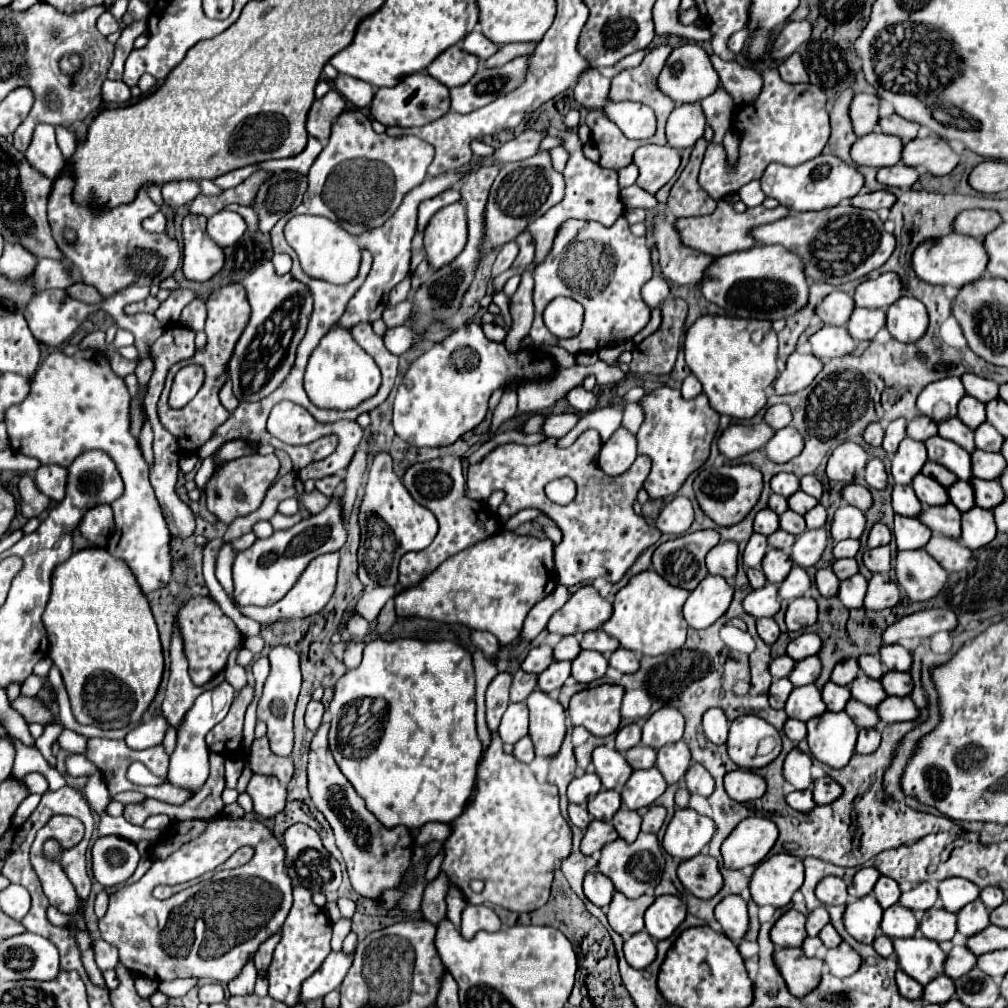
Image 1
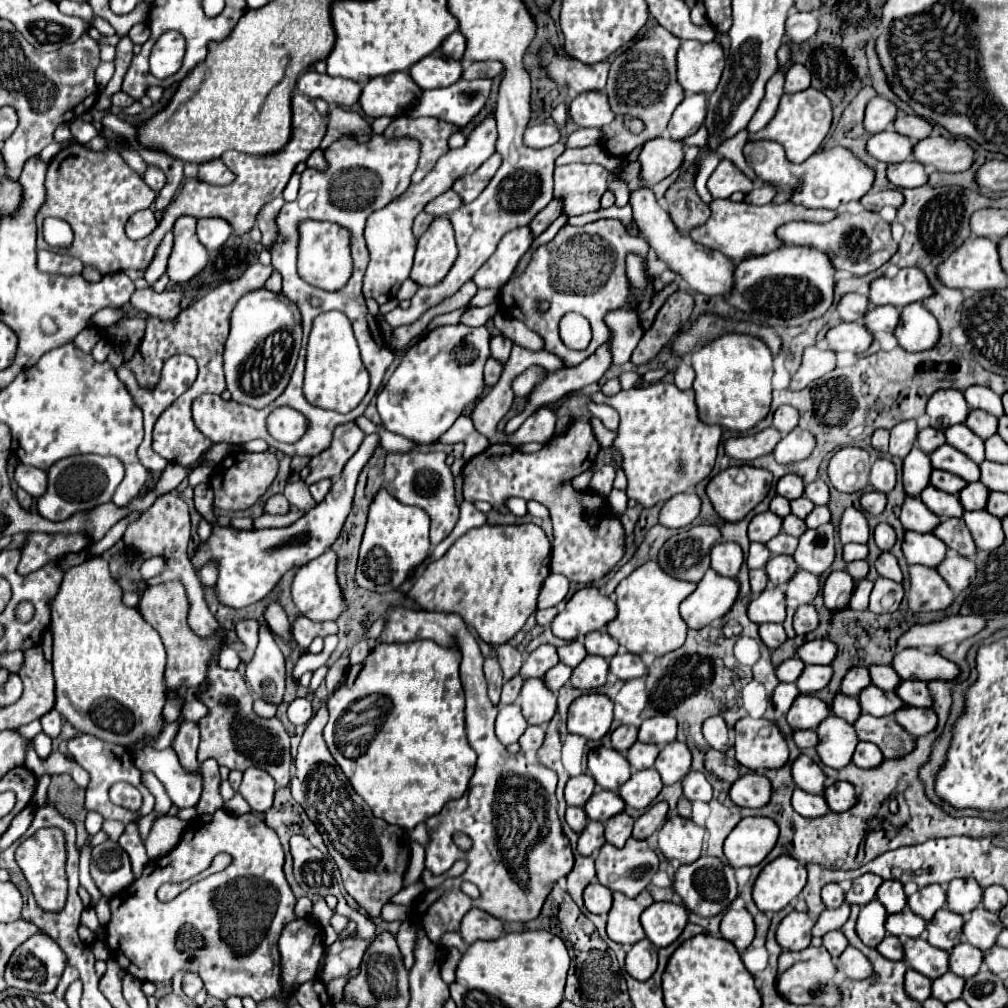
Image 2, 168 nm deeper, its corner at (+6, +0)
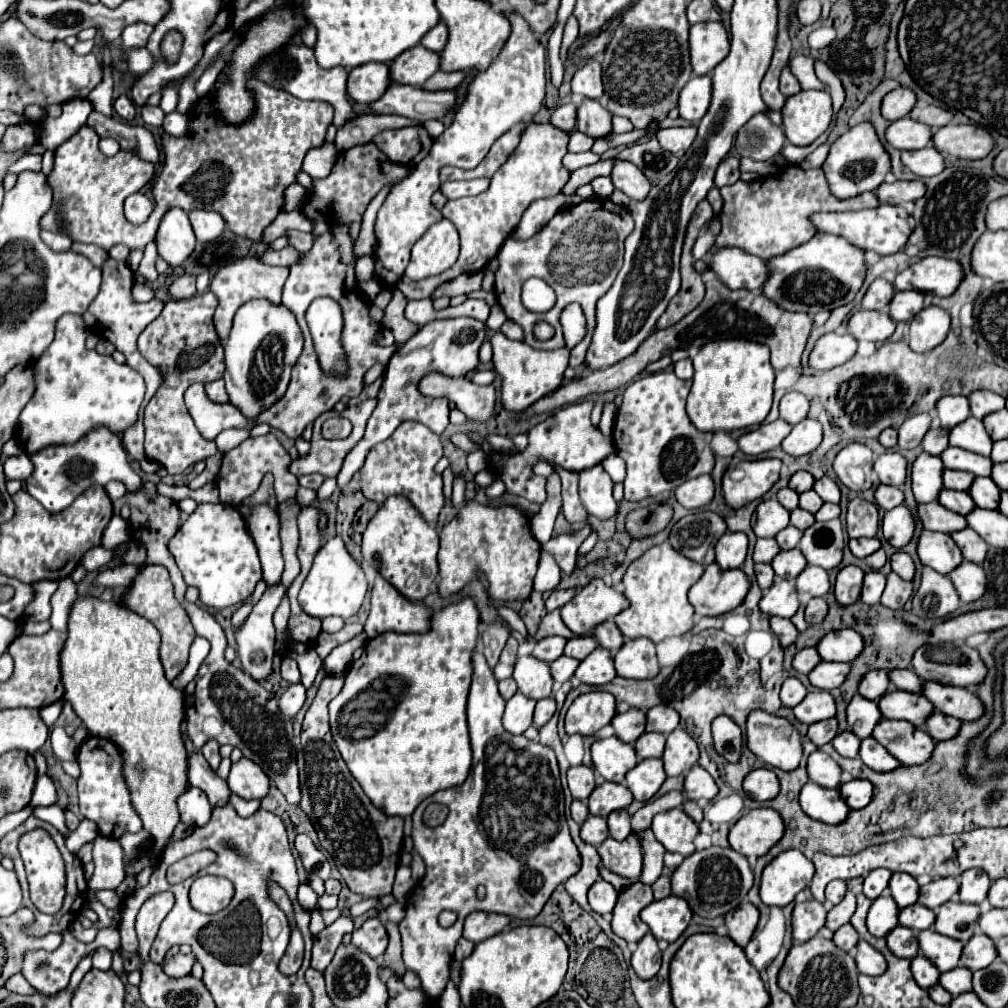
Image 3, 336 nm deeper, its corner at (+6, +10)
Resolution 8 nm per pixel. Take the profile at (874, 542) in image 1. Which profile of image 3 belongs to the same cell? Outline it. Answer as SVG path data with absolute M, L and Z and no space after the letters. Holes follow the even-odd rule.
M898 505L890 511L886 511L886 515L882 519L884 537L896 549L902 549L904 545L908 545L912 541L914 529L916 529L916 521L906 505Z

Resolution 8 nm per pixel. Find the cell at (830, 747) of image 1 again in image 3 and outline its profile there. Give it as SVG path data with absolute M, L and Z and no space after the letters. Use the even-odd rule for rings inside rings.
M852 731L840 733L840 735L832 741L832 745L834 745L834 749L836 749L842 757L850 757L850 759L856 759L856 757L858 757L860 739L858 739Z

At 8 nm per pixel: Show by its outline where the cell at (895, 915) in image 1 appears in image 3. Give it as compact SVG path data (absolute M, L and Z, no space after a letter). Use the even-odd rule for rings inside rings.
M916 903L912 907L904 907L898 915L898 921L900 921L900 925L910 927L914 931L924 931L924 929L932 927L932 923L936 921L936 913L924 905Z

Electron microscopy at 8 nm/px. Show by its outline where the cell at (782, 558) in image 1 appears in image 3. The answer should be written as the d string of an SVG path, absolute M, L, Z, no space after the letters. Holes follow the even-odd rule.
M790 549L790 551L780 551L776 555L776 559L772 561L772 567L776 571L776 575L780 579L786 581L794 581L804 569L806 569L808 561L804 559L804 555L800 553L800 549Z

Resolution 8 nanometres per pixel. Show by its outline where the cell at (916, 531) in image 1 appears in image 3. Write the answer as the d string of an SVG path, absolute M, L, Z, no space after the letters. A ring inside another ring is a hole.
M922 531L918 541L918 555L926 567L932 567L942 575L948 575L964 561L960 549L950 535L932 531Z

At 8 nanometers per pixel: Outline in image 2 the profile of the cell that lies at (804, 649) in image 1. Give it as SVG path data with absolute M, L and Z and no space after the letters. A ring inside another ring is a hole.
M814 639L806 641L796 649L796 655L806 663L806 665L830 665L834 655L836 655L836 645L826 639Z

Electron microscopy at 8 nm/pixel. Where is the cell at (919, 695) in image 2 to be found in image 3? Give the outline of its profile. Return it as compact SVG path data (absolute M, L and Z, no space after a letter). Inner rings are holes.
M926 681L922 693L940 713L956 717L960 721L976 721L984 715L984 703L980 697L964 687Z

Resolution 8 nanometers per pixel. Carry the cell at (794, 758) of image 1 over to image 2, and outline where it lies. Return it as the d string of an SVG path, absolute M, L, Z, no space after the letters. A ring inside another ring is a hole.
M800 755L792 763L792 779L794 779L796 787L806 793L816 793L816 795L824 793L826 775L822 773L820 765L816 761L812 761L808 755Z

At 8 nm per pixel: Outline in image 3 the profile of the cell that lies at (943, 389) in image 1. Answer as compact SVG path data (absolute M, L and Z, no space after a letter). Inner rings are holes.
M946 395L938 401L936 405L938 411L938 419L940 419L940 427L950 431L952 427L956 427L956 423L962 423L964 419L968 419L970 415L970 407L968 407L968 399L966 397L952 397Z

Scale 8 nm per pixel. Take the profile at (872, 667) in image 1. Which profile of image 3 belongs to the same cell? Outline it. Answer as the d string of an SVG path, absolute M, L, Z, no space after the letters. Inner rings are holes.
M896 669L896 671L890 671L888 675L894 689L908 691L908 693L922 693L924 681L912 669Z

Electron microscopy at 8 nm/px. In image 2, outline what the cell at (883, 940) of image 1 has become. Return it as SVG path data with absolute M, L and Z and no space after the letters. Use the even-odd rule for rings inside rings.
M884 937L884 941L876 947L886 959L892 959L892 961L900 961L902 955L904 955L904 949L902 949L902 941L898 937Z

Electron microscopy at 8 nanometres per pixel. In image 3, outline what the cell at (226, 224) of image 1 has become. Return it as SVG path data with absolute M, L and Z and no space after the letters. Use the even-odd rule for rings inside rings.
M192 211L190 223L198 241L214 241L224 231L224 219L212 211Z

